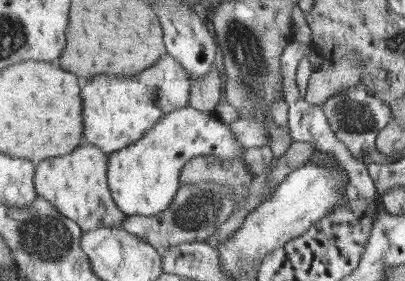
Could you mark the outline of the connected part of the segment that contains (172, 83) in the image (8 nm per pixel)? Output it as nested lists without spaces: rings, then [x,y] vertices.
[[[169,53],[162,56],[157,64],[146,68],[137,76],[121,76],[121,78],[111,76],[111,74],[109,76],[107,74],[95,76],[93,80],[87,82],[85,88],[82,88],[85,141],[105,151],[108,156],[127,148],[127,146],[133,146],[135,142],[143,139],[149,130],[153,130],[158,125],[164,114],[190,104],[191,85],[190,70]]]

